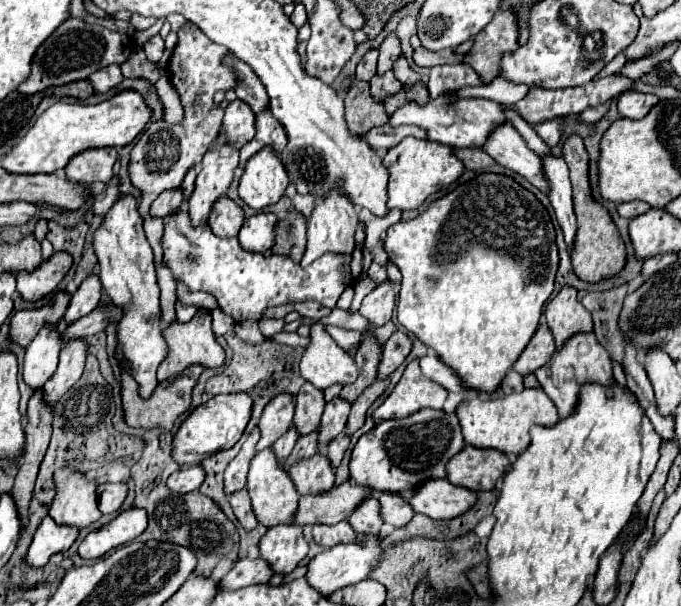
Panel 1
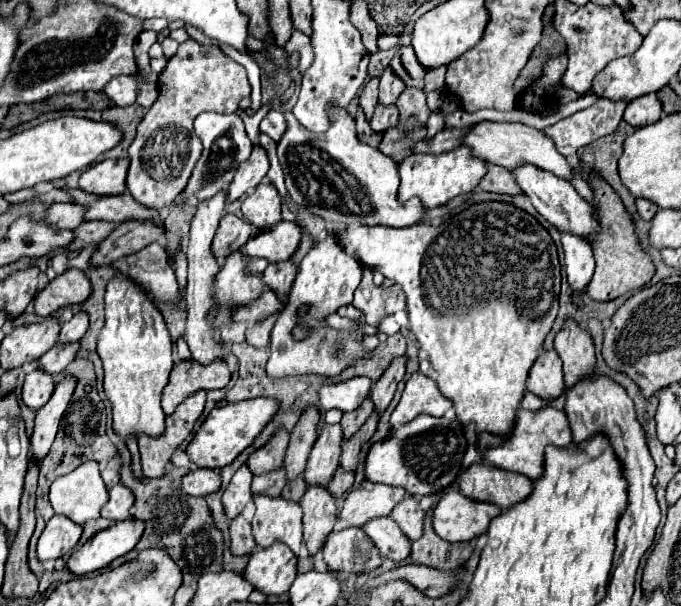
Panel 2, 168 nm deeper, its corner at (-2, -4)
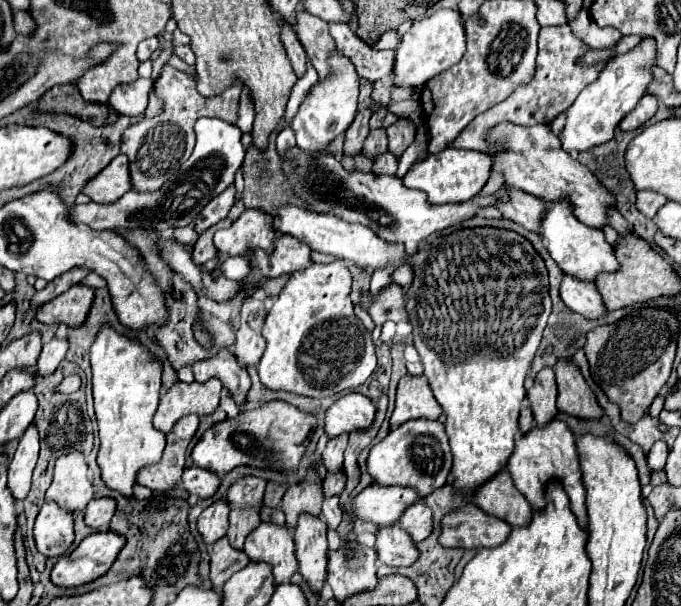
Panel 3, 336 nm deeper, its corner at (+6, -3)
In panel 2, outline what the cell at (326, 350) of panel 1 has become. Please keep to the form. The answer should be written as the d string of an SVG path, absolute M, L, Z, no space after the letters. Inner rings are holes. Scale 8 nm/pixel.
M350 377L340 383L322 383L318 389L322 409L356 409L370 393L372 381L368 377Z

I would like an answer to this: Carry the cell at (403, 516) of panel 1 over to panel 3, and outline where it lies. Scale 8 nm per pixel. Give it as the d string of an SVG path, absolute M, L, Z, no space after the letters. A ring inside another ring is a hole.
M416 502L398 520L398 526L404 528L414 542L422 542L432 532L432 510L424 502Z

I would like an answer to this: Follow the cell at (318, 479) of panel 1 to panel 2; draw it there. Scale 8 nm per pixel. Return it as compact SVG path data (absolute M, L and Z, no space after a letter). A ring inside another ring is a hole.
M308 485L300 499L304 511L304 539L308 543L308 553L314 555L322 549L326 535L334 529L336 523L336 499L334 495L320 485Z

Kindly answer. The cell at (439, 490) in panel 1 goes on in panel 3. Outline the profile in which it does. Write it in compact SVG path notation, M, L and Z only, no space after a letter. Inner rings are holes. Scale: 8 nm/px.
M466 504L458 512L444 516L440 544L464 550L492 548L506 542L510 530L500 518L484 514L474 504Z

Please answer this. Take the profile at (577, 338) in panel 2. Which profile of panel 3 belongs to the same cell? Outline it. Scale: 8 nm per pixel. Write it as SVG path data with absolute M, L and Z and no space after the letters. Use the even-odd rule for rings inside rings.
M560 360L554 368L558 384L558 410L580 420L600 420L604 410L596 404L594 392L584 382L580 370L572 362Z

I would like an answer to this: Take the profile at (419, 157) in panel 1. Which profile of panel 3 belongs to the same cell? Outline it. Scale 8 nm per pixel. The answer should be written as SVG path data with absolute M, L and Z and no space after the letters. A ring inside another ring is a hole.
M446 148L438 154L430 154L424 162L416 164L404 178L402 184L406 188L416 188L428 194L428 202L432 204L448 204L448 202L466 202L474 198L486 184L492 172L492 156L476 150L458 150Z

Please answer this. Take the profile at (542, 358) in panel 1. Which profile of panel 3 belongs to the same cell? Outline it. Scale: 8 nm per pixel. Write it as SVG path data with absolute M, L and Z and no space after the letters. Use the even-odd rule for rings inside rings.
M544 368L534 380L534 386L528 392L528 402L534 414L534 422L538 426L546 426L552 418L556 418L556 380L554 380L554 370Z

